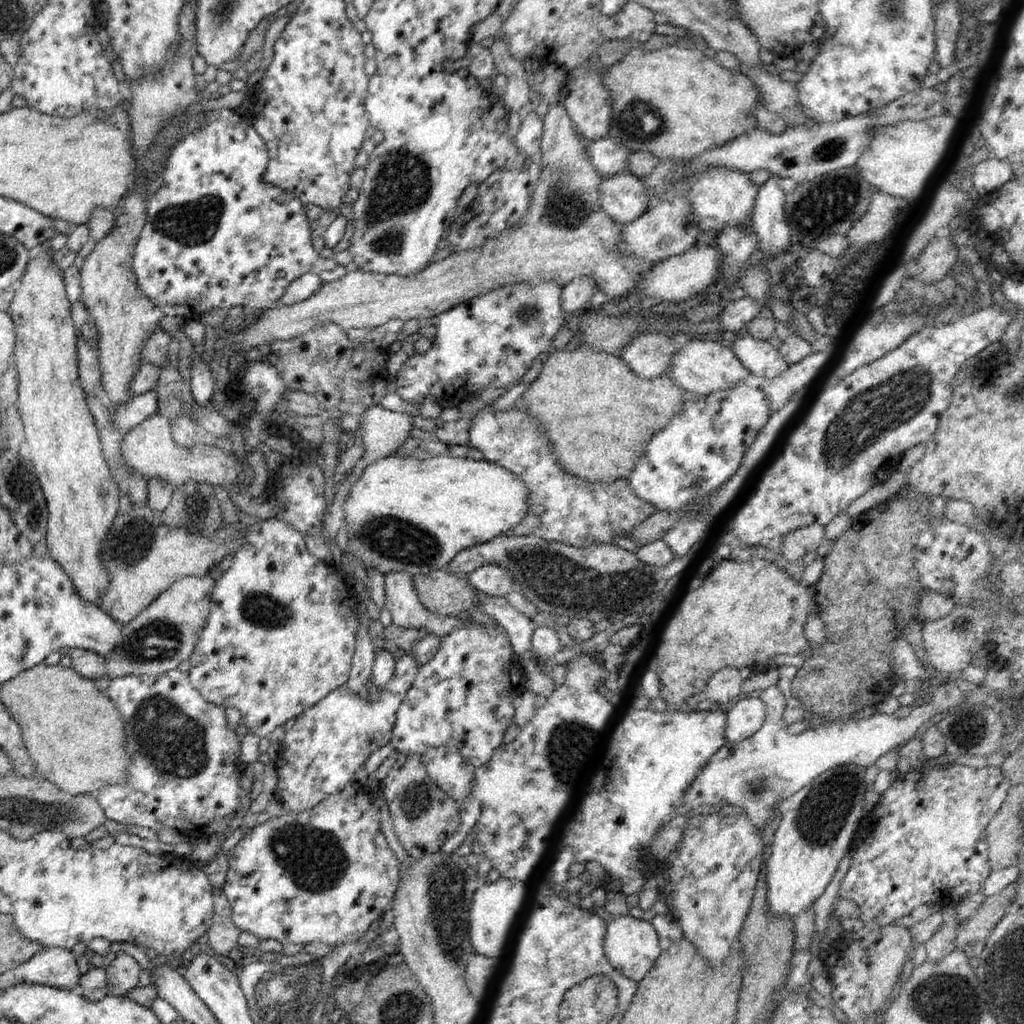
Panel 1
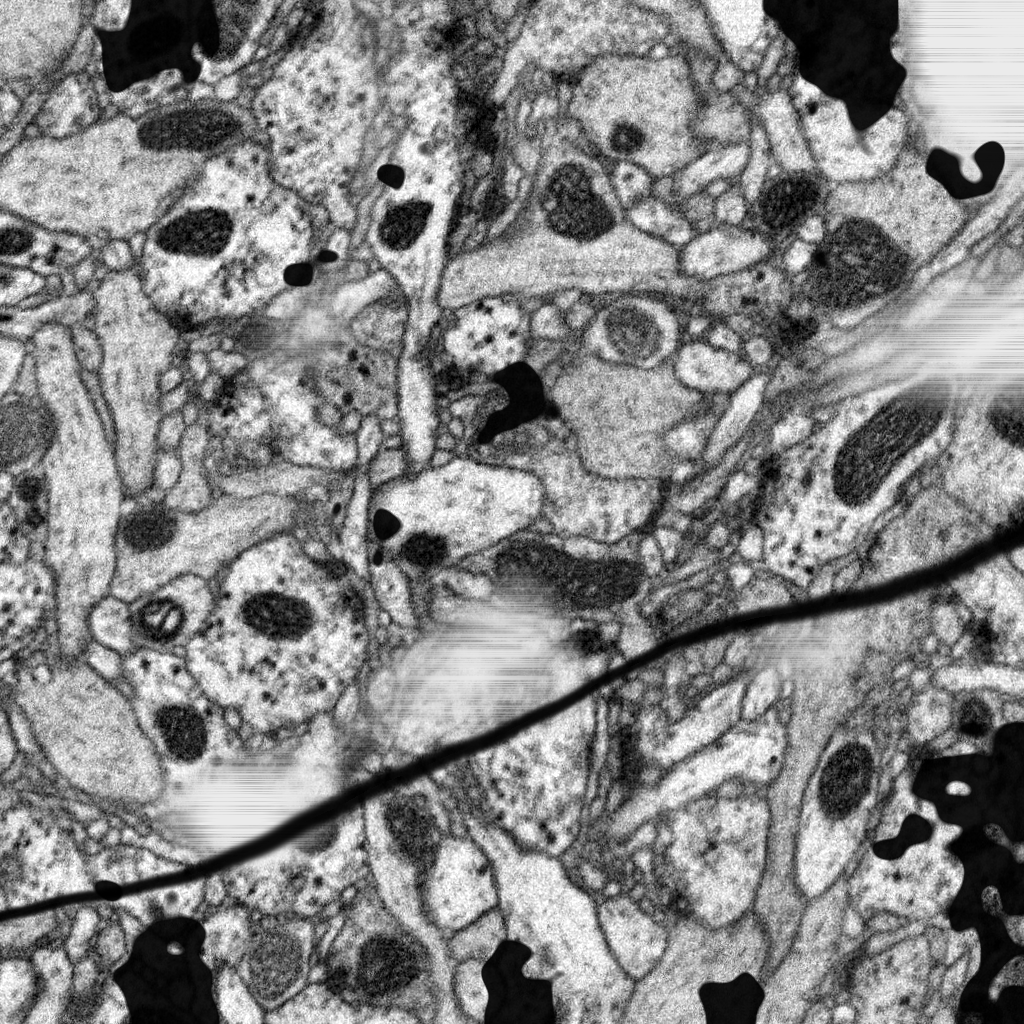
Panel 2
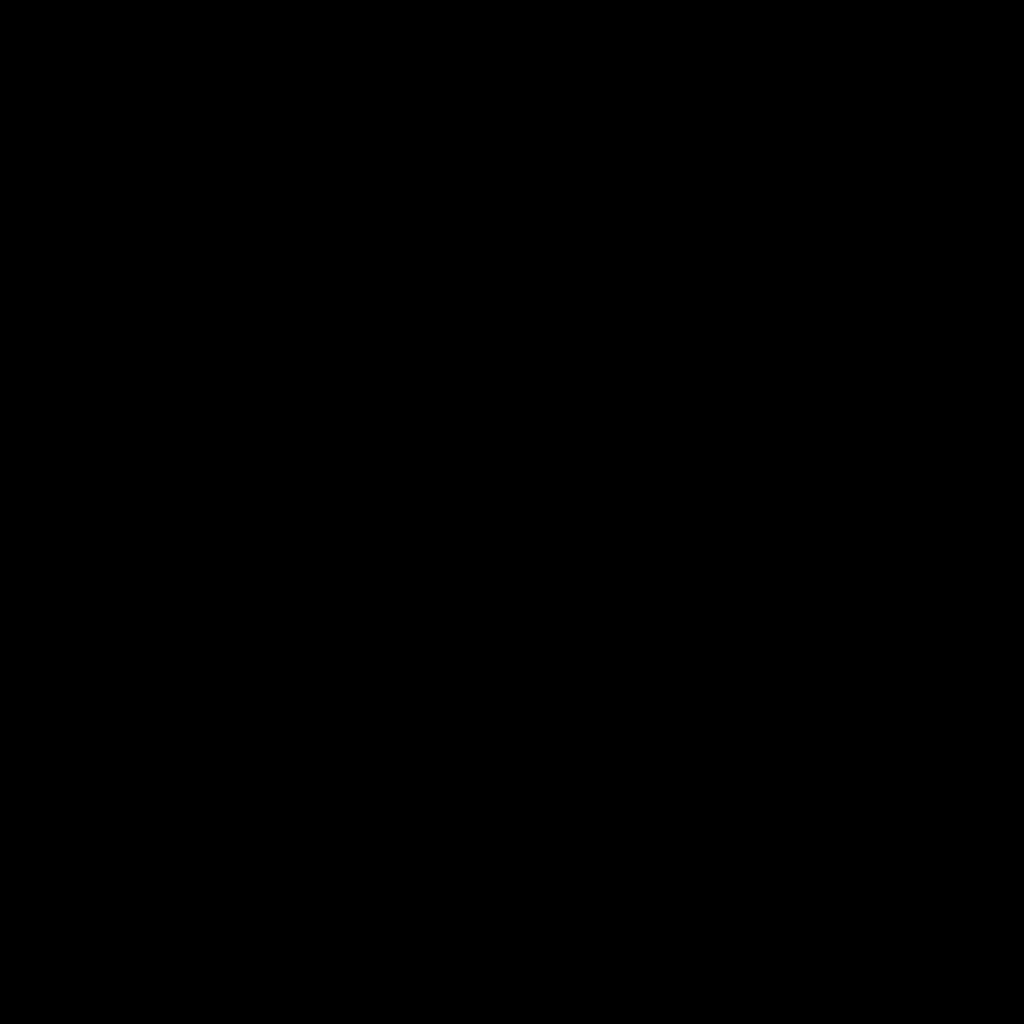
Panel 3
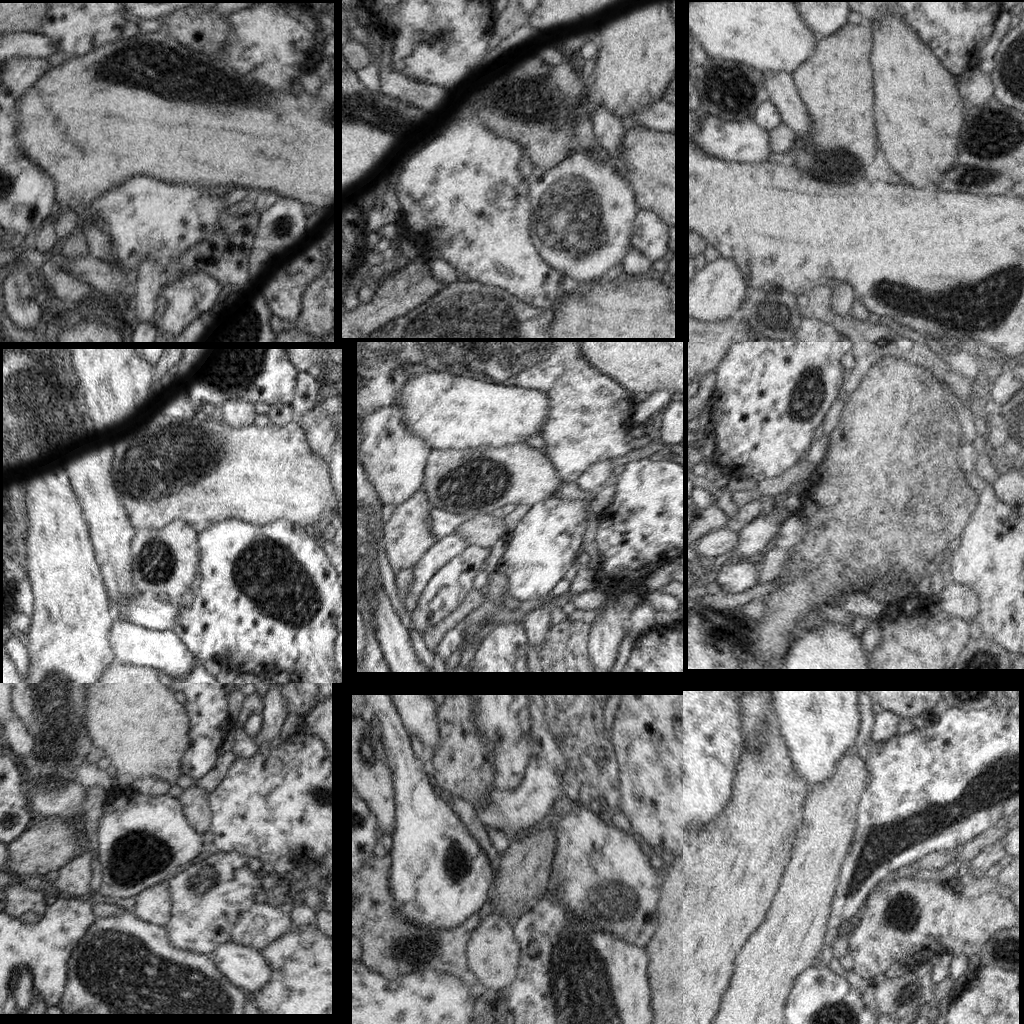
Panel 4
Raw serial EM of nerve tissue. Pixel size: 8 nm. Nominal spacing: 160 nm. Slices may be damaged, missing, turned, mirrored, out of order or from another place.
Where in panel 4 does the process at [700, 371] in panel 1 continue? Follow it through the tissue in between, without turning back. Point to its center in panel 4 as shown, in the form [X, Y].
[720, 291]

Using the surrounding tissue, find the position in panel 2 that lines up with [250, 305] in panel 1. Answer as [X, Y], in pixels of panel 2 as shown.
[259, 315]

